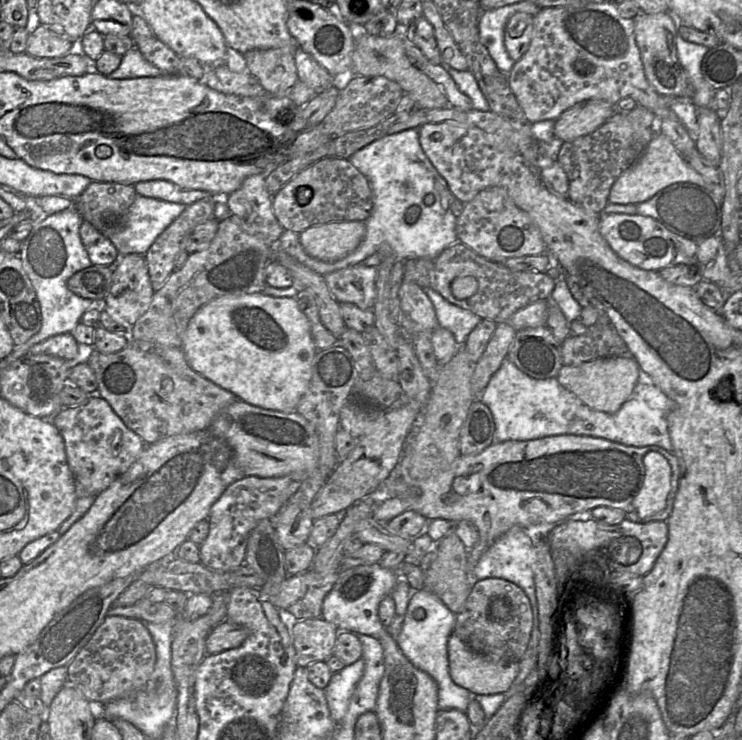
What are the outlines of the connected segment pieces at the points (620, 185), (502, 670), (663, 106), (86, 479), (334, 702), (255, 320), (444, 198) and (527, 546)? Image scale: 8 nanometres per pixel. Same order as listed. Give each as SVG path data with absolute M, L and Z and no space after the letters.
M659 133L651 139L638 160L617 178L610 189L608 200L614 204L636 205L651 199L659 191L677 182L690 182L705 187L714 193L722 205L724 191L721 185L707 182L703 176L686 162L670 139Z
M454 631L447 643L454 683L474 695L506 693L519 673L519 662L496 662L472 650Z
M594 1L582 6L569 5L543 8L539 13L533 16L533 24L534 32L530 46L523 57L514 63L513 68L508 74L509 86L519 105L521 106L525 117L530 123L535 123L543 120L556 120L564 111L568 110L581 101L599 99L605 100L615 105L620 99L624 97L632 98L636 101L637 105L647 108L659 118L677 119L669 104L665 102L663 96L658 94L647 81L640 56L640 51L635 41L634 20L622 17L616 8L616 3L607 1Z
M90 395L80 405L62 408L51 421L63 438L78 498L99 495L130 468L146 447L138 434L129 429L109 403L98 395Z
M364 660L345 666L339 673L333 674L324 688L329 712L335 723L340 722L346 714L353 692L362 678Z
M263 292L222 296L202 306L190 319L187 325L181 349L187 363L193 371L220 388L231 392L237 399L253 406L284 413L295 411L299 401L307 391L312 376L313 360L318 351L312 339L310 322L305 314L299 309L295 297L271 297Z
M416 128L375 140L352 154L349 161L366 177L373 191L373 207L369 217L364 221L366 233L362 242L346 257L335 262L324 262L306 254L299 241L298 233L284 230L277 245L287 254L325 276L360 264L369 256L378 258L380 265L382 258L377 251L383 243L391 246L395 260L404 262L412 258L433 259L458 241L457 219L451 211L455 197L445 179L423 152Z
M514 526L499 537L491 547L480 558L472 576L475 580L482 580L487 578L500 578L510 581L519 586L529 599L532 616L533 626L531 637L539 637L539 612L538 603L536 599L536 589L534 580L534 566L535 566L535 537L532 533L520 526Z

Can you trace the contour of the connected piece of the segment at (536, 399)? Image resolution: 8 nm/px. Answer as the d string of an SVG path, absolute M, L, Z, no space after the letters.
M506 358L499 369L493 374L489 380L486 388L483 390L481 395L477 397L482 403L484 403L493 416L495 422L495 432L494 432L494 443L501 443L508 440L515 441L529 441L539 438L556 436L556 435L581 435L581 436L593 436L598 438L604 438L613 442L617 442L626 446L635 446L635 447L645 447L645 446L658 446L669 452L673 452L673 446L669 436L668 425L667 425L667 415L673 408L673 403L667 395L665 395L658 387L652 384L648 378L643 378L641 371L641 379L635 385L632 394L630 397L622 404L617 412L614 414L607 414L604 412L596 411L584 404L574 393L565 389L556 378L547 378L547 379L534 379L527 374L520 371L508 358Z

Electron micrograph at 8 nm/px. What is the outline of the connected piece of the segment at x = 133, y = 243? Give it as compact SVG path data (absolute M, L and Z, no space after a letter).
M137 195L124 227L106 237L121 256L145 255L157 237L184 212L187 205Z

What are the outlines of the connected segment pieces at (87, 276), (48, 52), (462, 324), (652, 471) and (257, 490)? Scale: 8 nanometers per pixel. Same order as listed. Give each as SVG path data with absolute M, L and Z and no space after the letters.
M92 265L73 274L66 282L74 294L95 301L103 301L110 291L113 267Z
M41 24L30 32L26 53L37 58L59 58L69 53L73 45L61 25Z
M426 288L424 291L433 304L438 326L451 331L457 344L463 345L482 318L450 303L431 288Z
M649 452L644 458L645 478L640 492L633 500L633 508L640 519L661 511L671 487L671 469L658 452Z
M245 476L231 483L212 505L209 533L201 545L200 562L217 571L234 570L244 564L247 541L253 528L265 518L273 518L296 493L302 478L293 476Z

